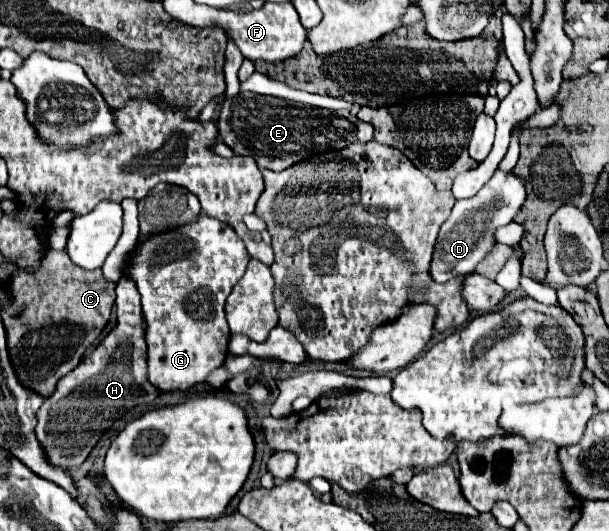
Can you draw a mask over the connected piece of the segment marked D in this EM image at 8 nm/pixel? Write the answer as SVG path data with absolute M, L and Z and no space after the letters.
M501 168L495 170L491 180L475 196L467 200L457 200L451 210L451 216L445 220L445 224L439 230L433 264L431 264L433 280L447 282L451 278L475 272L477 264L497 244L495 230L499 226L507 226L509 222L513 222L525 200L527 200L527 184L523 176L515 174L515 170L503 172Z

